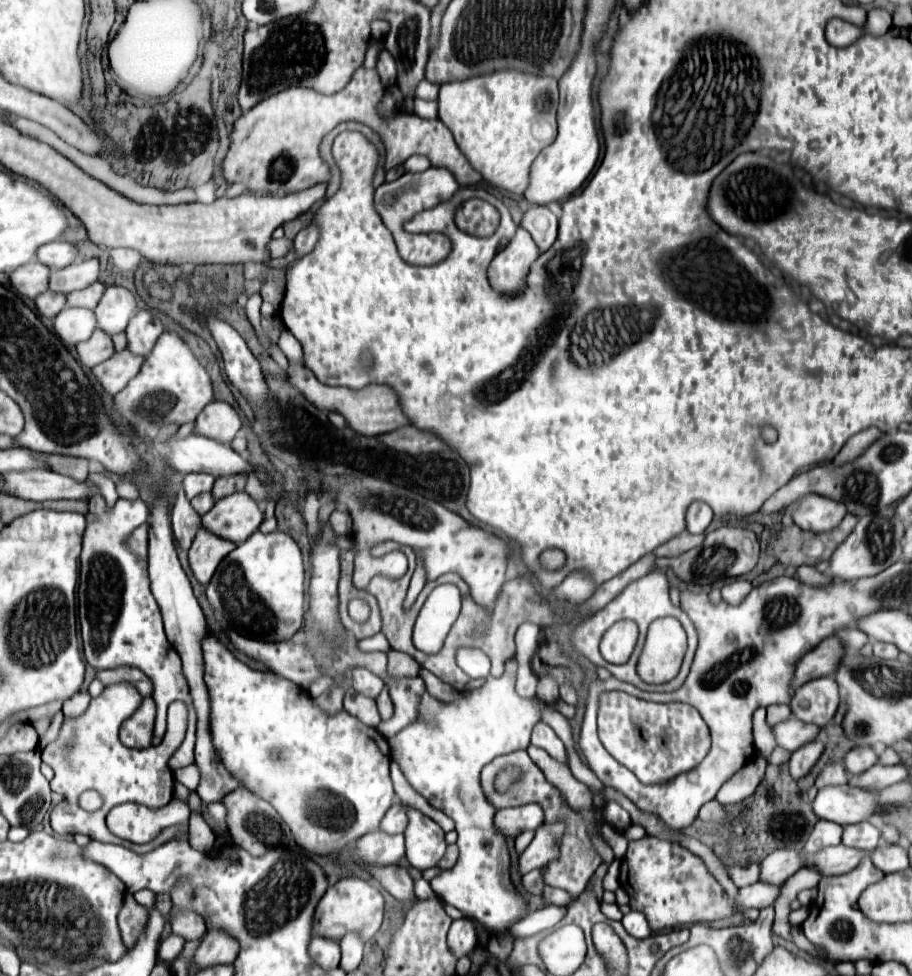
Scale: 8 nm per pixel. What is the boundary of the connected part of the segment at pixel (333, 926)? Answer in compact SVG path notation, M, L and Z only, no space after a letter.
M351 876L351 878L339 880L335 886L329 886L327 892L323 894L313 916L313 936L323 936L323 938L339 942L345 934L357 930L357 934L361 934L361 938L365 938L367 942L377 934L377 930L381 928L381 922L383 922L381 892L369 882L357 876Z

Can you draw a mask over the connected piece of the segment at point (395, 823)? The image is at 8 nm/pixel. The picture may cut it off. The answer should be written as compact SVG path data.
M395 802L395 804L387 810L385 818L381 820L381 828L379 828L379 830L385 832L385 834L403 834L405 828L407 828L405 806L403 806L401 802Z

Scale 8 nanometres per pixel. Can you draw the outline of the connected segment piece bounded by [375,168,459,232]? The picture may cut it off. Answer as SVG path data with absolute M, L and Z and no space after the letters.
M429 168L425 172L419 174L403 174L401 178L397 178L395 182L389 184L381 184L375 190L375 210L377 214L381 214L381 220L385 222L385 226L389 226L389 230L393 232L393 228L401 228L409 218L413 218L413 214L425 210L425 208L433 208L439 202L451 198L457 192L457 180L453 178L453 174L445 168Z

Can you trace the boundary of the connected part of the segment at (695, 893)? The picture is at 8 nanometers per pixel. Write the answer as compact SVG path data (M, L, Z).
M649 834L629 842L627 854L621 860L619 884L631 898L631 910L645 914L653 932L685 928L697 922L713 922L733 914L723 886L709 874L699 856L677 842L659 840Z

